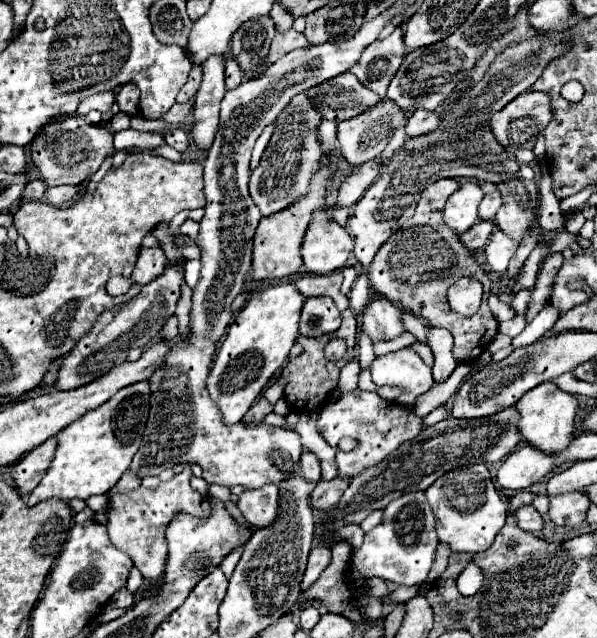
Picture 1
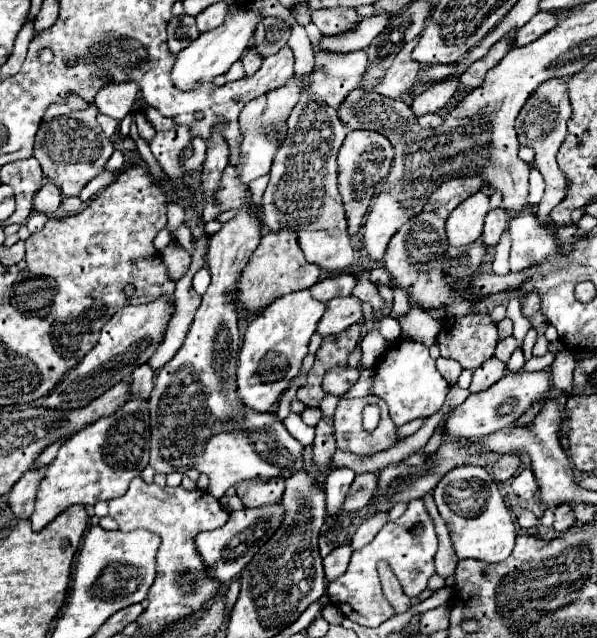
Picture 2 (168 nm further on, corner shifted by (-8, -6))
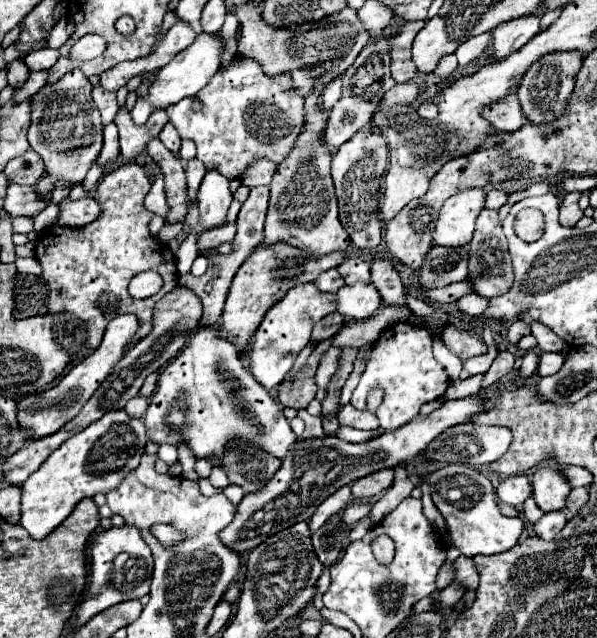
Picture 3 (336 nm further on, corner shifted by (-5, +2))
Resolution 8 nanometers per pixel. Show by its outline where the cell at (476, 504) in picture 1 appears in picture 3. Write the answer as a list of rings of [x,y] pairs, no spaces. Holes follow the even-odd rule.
[[[459,463],[445,465],[441,469],[431,471],[421,479],[419,485],[429,483],[431,489],[431,499],[443,519],[447,521],[449,537],[453,545],[469,557],[475,555],[497,555],[503,553],[511,547],[515,547],[521,531],[523,531],[523,521],[519,517],[503,517],[497,507],[497,495],[491,485],[491,481],[481,475],[473,467],[465,467]]]

